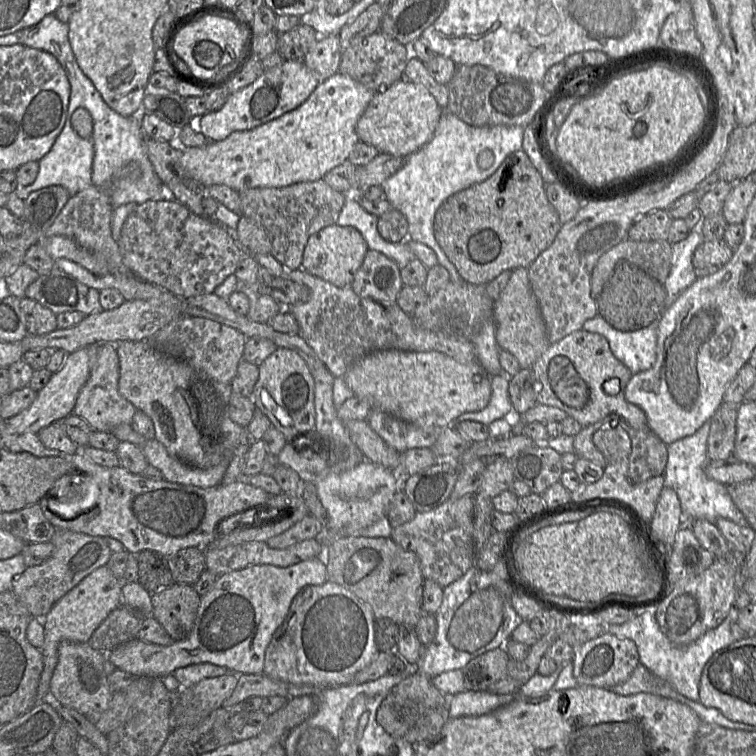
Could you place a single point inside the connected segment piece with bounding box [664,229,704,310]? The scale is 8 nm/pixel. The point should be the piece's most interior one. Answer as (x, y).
(682, 275)

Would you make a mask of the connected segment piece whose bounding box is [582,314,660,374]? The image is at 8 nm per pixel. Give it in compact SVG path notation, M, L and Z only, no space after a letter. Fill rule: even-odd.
M600 314L584 322L582 329L603 335L609 342L614 356L632 374L650 369L656 362L659 321L637 331L619 331Z

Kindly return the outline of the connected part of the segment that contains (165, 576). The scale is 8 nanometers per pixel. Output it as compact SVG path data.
M152 550L136 554L138 562L138 583L150 594L175 583L168 558Z

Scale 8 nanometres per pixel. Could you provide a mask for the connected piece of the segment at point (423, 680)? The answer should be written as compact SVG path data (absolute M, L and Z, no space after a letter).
M416 671L394 686L382 701L376 713L376 721L385 732L410 744L435 740L450 718L449 699L432 683L432 679Z

